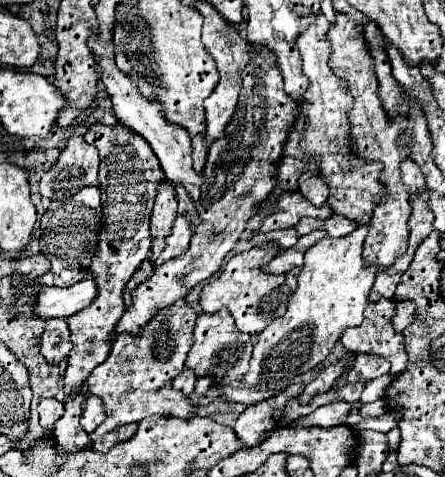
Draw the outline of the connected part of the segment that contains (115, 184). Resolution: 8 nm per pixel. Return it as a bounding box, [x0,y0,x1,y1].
[65,125,163,395]

